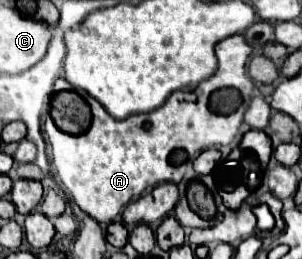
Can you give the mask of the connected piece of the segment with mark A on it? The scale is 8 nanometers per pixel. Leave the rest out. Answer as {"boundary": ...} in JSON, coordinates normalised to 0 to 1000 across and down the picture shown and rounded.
{"boundary":[[[758,139],[712,178],[712,201],[719,201],[725,255],[719,255],[719,278],[699,301],[672,309],[632,355],[573,355],[540,409],[526,409],[526,417],[513,417],[487,440],[440,440],[414,463],[381,463],[308,371],[275,355],[275,378],[288,386],[305,440],[301,486],[295,486],[288,510],[242,525],[242,517],[195,502],[195,494],[175,494],[175,471],[142,479],[149,525],[169,556],[182,687],[195,687],[195,703],[215,718],[215,741],[228,757],[242,757],[248,788],[281,826],[295,826],[321,857],[348,857],[348,865],[374,857],[401,826],[401,811],[434,772],[460,764],[493,718],[513,718],[513,710],[533,710],[533,703],[579,703],[586,710],[606,687],[606,664],[626,641],[626,625],[639,625],[672,579],[758,556],[778,533],[778,517],[785,517],[785,502],[805,471],[811,425],[791,417],[791,425],[778,425],[752,448],[745,440],[705,440],[692,425],[692,371],[725,340],[778,340],[805,371],[811,402],[831,386],[838,317],[831,317],[831,301],[818,293],[818,270],[811,270],[818,232],[831,216],[831,178],[811,162],[805,139]]]}

